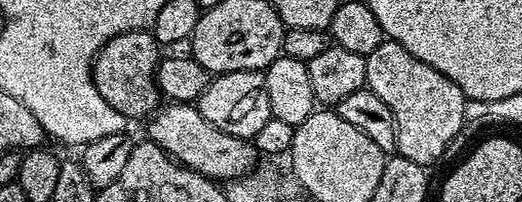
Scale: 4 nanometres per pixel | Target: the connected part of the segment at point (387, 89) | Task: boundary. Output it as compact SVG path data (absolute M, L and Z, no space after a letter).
M385 38L378 46L378 50L374 50L367 56L365 78L368 89L374 94L378 94L378 98L382 98L382 102L386 102L386 106L390 106L390 114L394 114L396 123L396 152L410 158L410 162L431 166L447 150L448 143L460 131L465 131L463 104L466 97L464 92L458 90L458 86L454 86L454 82L450 82L450 78L446 78L441 72L434 70L434 66L414 58L414 54L410 54L396 41Z

